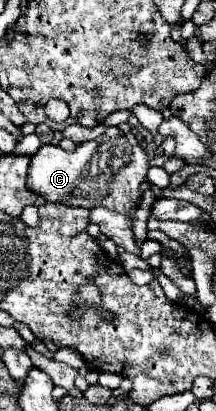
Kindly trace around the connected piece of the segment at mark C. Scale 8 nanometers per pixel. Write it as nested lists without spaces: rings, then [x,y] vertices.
[[[107,128],[99,140],[79,144],[75,152],[65,152],[55,144],[41,146],[31,158],[27,188],[47,202],[63,202],[65,206],[81,208],[103,206],[107,210],[133,216],[141,198],[139,184],[145,180],[147,170],[149,160],[137,138],[131,132]]]

